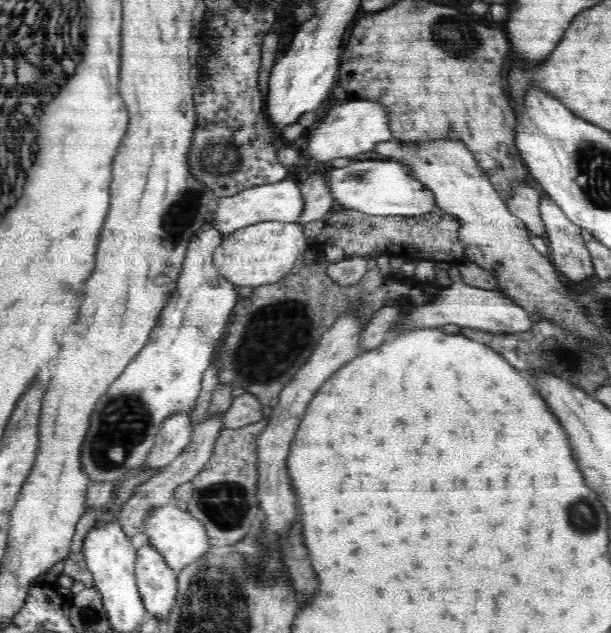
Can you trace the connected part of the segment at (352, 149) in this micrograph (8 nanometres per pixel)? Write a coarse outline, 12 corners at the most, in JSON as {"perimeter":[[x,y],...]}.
{"perimeter":[[373,100],[333,104],[310,133],[322,164],[345,162],[393,141]]}

